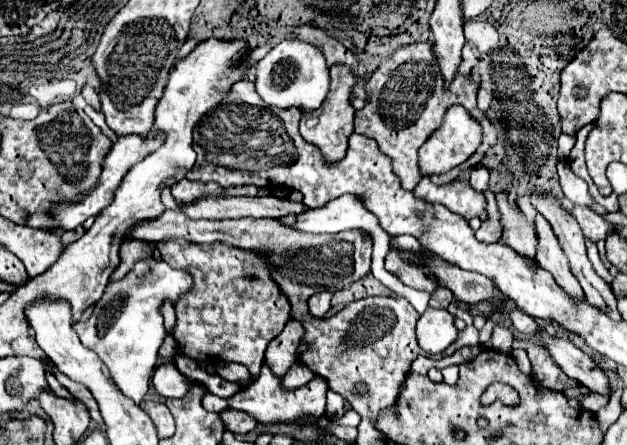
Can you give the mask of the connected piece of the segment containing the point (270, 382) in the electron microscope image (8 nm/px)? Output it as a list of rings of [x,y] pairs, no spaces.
[[[267,362],[261,366],[261,376],[257,382],[251,382],[249,388],[237,392],[235,396],[229,398],[229,406],[243,410],[257,418],[261,424],[295,424],[295,426],[317,426],[317,420],[325,416],[325,392],[327,392],[327,382],[323,378],[315,376],[311,378],[305,386],[287,390],[281,386],[281,376],[275,376]]]

